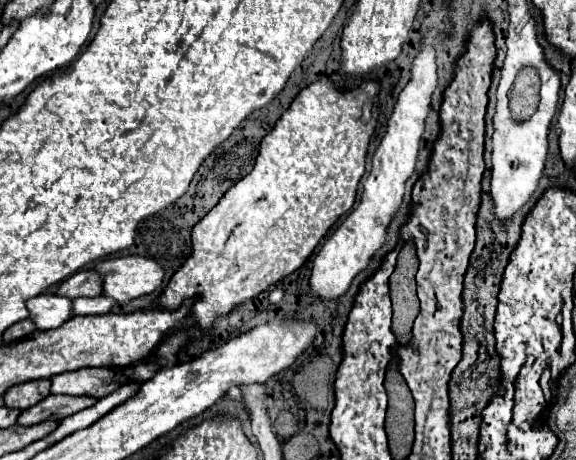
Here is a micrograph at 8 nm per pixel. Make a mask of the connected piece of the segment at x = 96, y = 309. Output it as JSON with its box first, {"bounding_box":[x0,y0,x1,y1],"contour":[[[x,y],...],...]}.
{"bounding_box":[74,295,116,315],"contour":[[[108,295],[98,297],[78,297],[74,299],[74,315],[102,315],[110,313],[116,301]]]}

